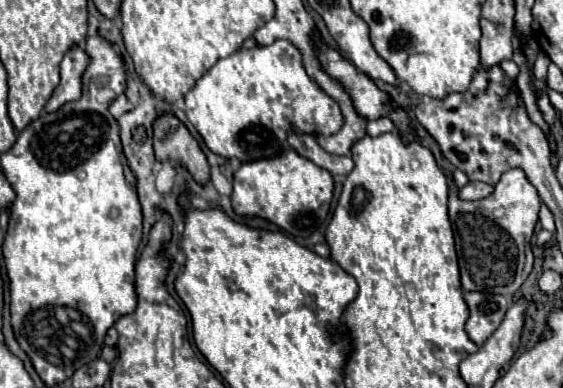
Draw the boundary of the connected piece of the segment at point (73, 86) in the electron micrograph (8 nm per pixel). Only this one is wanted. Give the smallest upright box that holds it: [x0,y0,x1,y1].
[45,46,89,112]

